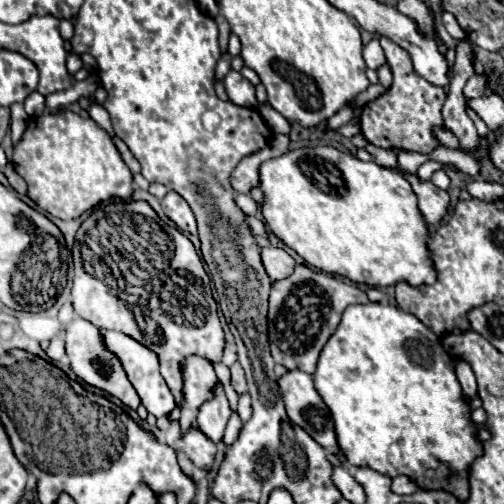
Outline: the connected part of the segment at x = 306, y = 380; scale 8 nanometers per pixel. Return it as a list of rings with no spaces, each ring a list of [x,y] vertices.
[[[288,370],[276,382],[280,386],[290,420],[304,428],[320,446],[336,446],[332,416],[316,392],[312,376],[302,370]]]

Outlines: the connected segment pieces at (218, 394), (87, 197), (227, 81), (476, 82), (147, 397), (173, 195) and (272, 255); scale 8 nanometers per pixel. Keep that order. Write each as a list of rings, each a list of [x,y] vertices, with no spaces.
[[[216,382],[214,388],[212,388],[212,400],[206,400],[200,406],[196,424],[210,440],[218,442],[218,440],[222,440],[222,434],[224,434],[226,422],[230,418],[230,412],[232,410],[230,410],[224,386],[222,386],[222,382]]]
[[[70,110],[44,112],[32,118],[14,146],[12,164],[28,184],[26,196],[40,210],[60,220],[78,218],[102,200],[128,200],[132,194],[132,174],[122,162],[112,138],[94,120]]]
[[[230,70],[224,78],[224,88],[230,96],[230,100],[238,106],[248,106],[248,108],[254,108],[256,106],[256,96],[254,96],[254,86],[242,78],[240,72],[236,70]]]
[[[472,76],[468,82],[466,82],[466,86],[464,86],[464,98],[466,100],[472,100],[472,98],[480,98],[482,94],[484,94],[484,90],[482,90],[482,86],[486,86],[486,76]]]
[[[104,330],[102,334],[104,334],[106,346],[122,360],[122,366],[124,366],[124,370],[128,374],[128,380],[136,388],[136,392],[138,392],[142,404],[146,406],[146,410],[150,414],[154,414],[156,418],[170,414],[176,408],[176,402],[174,402],[174,396],[172,396],[168,384],[164,384],[164,378],[160,376],[160,356],[156,356],[156,352],[152,352],[150,348],[146,348],[144,344],[140,344],[138,340],[134,340],[128,334],[112,332],[112,330]]]
[[[168,190],[168,194],[164,196],[162,200],[162,210],[164,214],[184,232],[190,232],[190,234],[198,234],[196,230],[196,218],[194,218],[194,212],[192,208],[188,206],[188,202],[174,190]]]
[[[272,246],[262,248],[260,256],[262,256],[262,264],[266,268],[266,274],[270,276],[272,282],[288,278],[296,266],[294,258],[284,248],[272,248]]]

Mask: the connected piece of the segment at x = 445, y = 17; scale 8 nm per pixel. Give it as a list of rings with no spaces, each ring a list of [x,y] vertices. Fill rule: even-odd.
[[[442,14],[442,24],[444,24],[444,28],[446,28],[446,32],[452,36],[452,38],[456,38],[456,40],[462,40],[464,38],[464,32],[460,30],[460,26],[458,26],[458,22],[456,22],[456,18],[452,16],[452,14]]]

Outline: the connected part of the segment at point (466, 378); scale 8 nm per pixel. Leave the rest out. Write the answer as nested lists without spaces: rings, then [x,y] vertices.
[[[458,360],[458,362],[456,362],[456,374],[458,374],[460,386],[462,386],[464,398],[466,398],[466,400],[474,400],[474,398],[476,398],[476,378],[474,378],[472,368],[470,368],[466,362]]]

